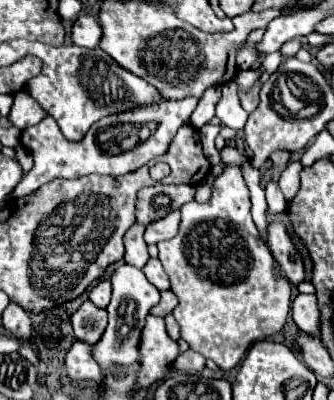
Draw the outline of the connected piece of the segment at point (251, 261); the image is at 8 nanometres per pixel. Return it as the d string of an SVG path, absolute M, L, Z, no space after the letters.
M226 166L224 174L212 182L212 198L206 204L188 202L180 208L180 212L180 232L172 240L158 244L158 260L172 282L172 292L180 300L172 314L180 324L182 338L192 350L214 360L218 368L232 370L252 342L270 338L282 330L290 312L290 284L286 278L276 278L272 274L272 254L260 240L256 224L252 222L250 192L240 166Z

